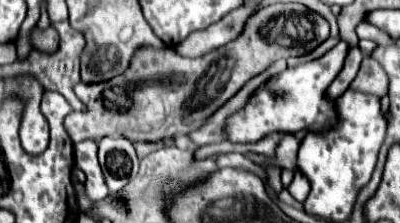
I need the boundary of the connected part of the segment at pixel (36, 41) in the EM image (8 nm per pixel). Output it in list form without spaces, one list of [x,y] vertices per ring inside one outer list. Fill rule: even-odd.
[[[35,29],[29,31],[29,41],[35,49],[43,53],[55,53],[59,49],[59,37],[55,29]]]

